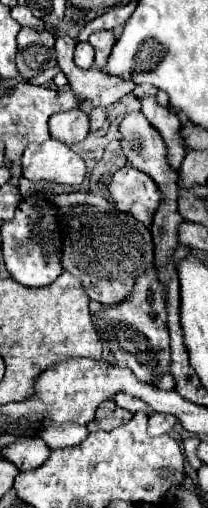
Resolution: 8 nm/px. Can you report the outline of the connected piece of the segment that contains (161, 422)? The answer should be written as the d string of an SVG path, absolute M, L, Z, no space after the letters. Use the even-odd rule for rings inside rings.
M153 412L151 418L149 418L149 434L159 436L159 434L165 434L165 432L171 432L175 424L177 424L177 416Z

